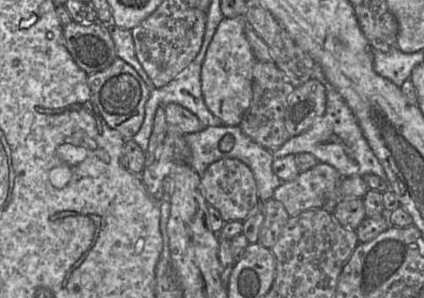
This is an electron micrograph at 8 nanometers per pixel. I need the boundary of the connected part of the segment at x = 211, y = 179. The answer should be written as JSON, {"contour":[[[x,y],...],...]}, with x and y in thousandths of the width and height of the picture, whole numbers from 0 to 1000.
{"contour":[[[526,530],[491,557],[474,591],[472,624],[491,688],[505,691],[535,742],[575,742],[613,678],[592,567],[554,530]]]}

